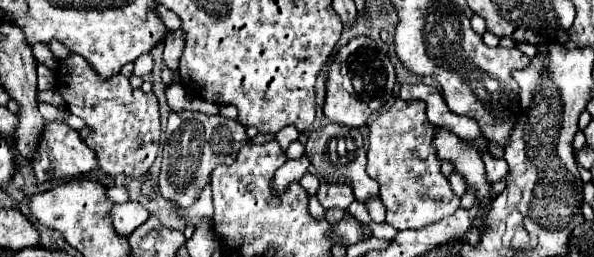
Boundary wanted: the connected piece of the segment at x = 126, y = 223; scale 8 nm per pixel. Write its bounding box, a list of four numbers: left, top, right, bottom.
[111,201,149,237]

